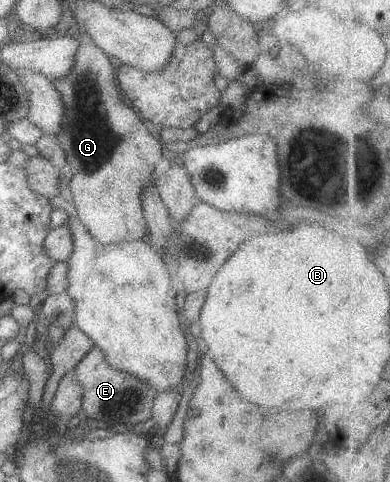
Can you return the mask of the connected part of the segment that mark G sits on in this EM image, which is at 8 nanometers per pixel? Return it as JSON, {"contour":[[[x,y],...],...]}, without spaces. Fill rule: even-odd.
{"contour":[[[80,25],[78,31],[79,45],[70,71],[64,77],[52,81],[52,87],[60,93],[64,105],[60,129],[53,137],[66,155],[65,164],[73,170],[69,187],[71,201],[76,208],[76,219],[100,245],[141,240],[146,238],[147,228],[140,205],[140,193],[154,176],[154,166],[158,158],[162,157],[161,143],[155,131],[136,117],[136,111],[120,99],[115,81],[116,67],[112,67],[114,61],[96,47],[96,43],[84,33]]]}

